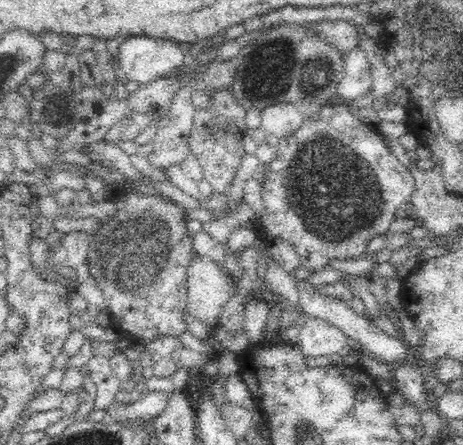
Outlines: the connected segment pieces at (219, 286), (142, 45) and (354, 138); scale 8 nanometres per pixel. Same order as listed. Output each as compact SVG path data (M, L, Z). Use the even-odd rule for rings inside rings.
M198 255L194 261L190 262L187 280L187 312L208 327L217 327L223 306L233 295L234 290L235 285L231 283L229 273L216 264L210 263L206 257Z
M129 36L120 41L119 67L128 80L143 85L180 70L184 52L179 43L148 36Z
M335 100L331 104L316 108L316 110L318 110L318 118L316 120L310 121L310 117L307 116L298 127L298 130L294 131L290 136L283 138L280 144L275 145L278 148L278 154L276 154L278 161L268 164L270 172L268 172L268 178L264 180L260 191L260 196L262 196L262 202L265 206L264 212L254 221L253 227L258 234L258 238L261 238L263 241L269 240L274 242L274 240L283 240L287 244L291 244L299 254L299 268L306 268L311 273L320 272L328 268L328 263L330 260L334 260L334 258L346 260L362 257L366 246L368 246L372 238L378 236L378 234L389 233L388 227L396 219L396 210L409 200L415 189L415 178L412 176L411 171L404 167L390 153L375 126L362 123L358 119L356 111L350 110L349 103Z

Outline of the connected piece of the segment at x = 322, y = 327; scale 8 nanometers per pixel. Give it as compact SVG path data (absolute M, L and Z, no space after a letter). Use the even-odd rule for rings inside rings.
M309 317L300 328L297 344L308 359L345 353L352 344L340 328L324 319Z

